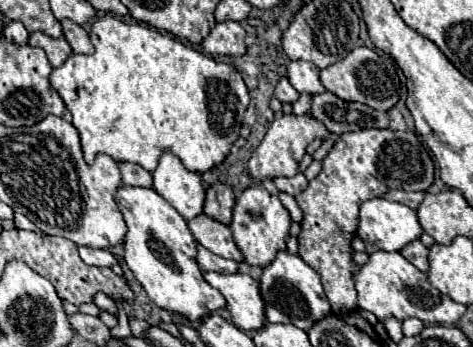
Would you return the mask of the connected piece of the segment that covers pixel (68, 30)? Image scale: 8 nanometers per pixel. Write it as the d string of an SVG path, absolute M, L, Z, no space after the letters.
M63 19L61 25L63 25L63 37L67 39L67 43L71 45L71 49L75 53L87 53L87 55L91 55L95 51L93 45L91 45L91 41L89 41L87 31L81 25L73 23L71 19Z

